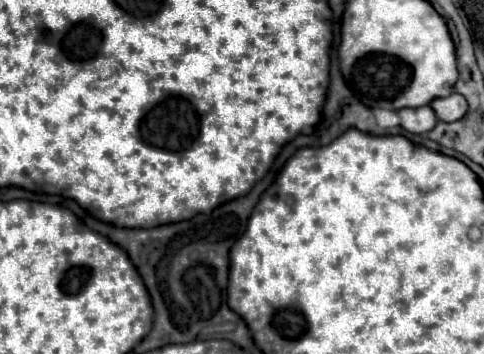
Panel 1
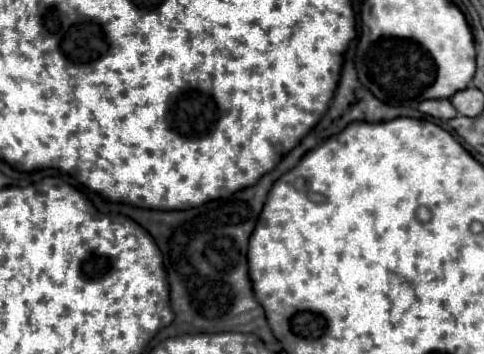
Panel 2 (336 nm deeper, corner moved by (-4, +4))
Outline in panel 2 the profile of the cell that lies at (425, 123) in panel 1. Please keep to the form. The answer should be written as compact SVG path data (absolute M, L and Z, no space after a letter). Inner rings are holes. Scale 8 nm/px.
M431 100L431 102L421 102L419 110L427 116L439 118L439 120L451 120L457 116L457 110L451 106L449 100Z

